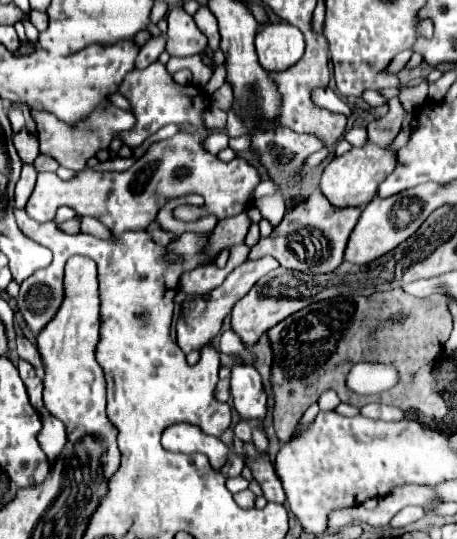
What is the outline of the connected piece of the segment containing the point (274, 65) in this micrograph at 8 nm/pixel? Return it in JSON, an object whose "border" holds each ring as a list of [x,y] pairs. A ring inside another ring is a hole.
{"border":[[[275,22],[265,24],[257,36],[255,46],[259,54],[259,64],[267,72],[279,72],[293,66],[303,56],[303,34],[297,32],[291,24]]]}

